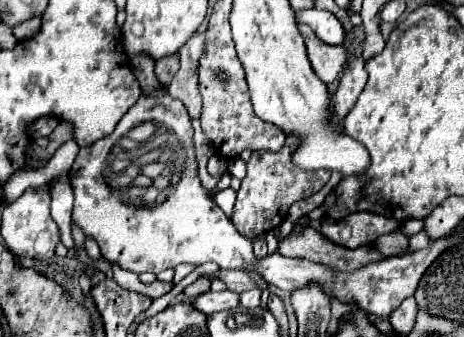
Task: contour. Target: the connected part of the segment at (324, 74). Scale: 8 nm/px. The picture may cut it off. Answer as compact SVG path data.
M299 24L299 32L301 32L301 36L305 38L307 56L309 56L309 62L311 62L311 66L313 66L315 74L317 74L325 84L333 82L333 80L341 74L341 70L343 70L343 66L345 66L345 62L347 62L347 52L345 52L345 48L343 48L343 46L329 46L329 44L325 44L325 42L321 42L321 40L313 34L313 30L309 30L309 26L301 26L301 24Z

